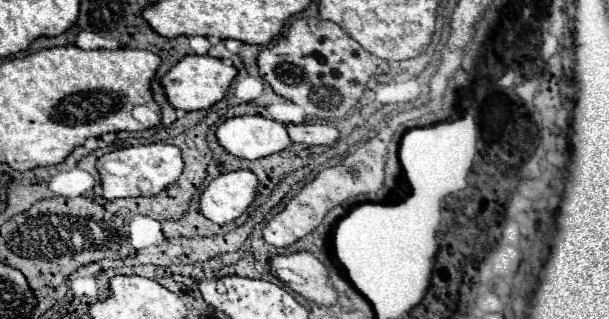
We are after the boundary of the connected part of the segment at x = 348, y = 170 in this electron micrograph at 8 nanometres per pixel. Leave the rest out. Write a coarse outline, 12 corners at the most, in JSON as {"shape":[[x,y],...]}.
{"shape":[[393,126],[321,170],[263,230],[289,248],[351,196],[379,192]]}

